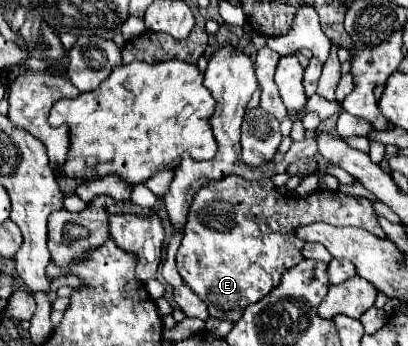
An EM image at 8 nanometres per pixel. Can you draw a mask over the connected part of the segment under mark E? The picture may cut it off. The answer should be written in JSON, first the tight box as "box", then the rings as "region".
{"box":[176,175,386,323],"region":[[[238,175],[212,181],[194,195],[184,237],[176,253],[178,273],[208,305],[210,317],[236,323],[246,305],[268,295],[278,287],[282,273],[304,259],[300,253],[304,241],[296,237],[294,229],[316,221],[338,227],[356,225],[378,237],[386,237],[372,203],[364,197],[326,189],[318,189],[306,197],[286,197],[276,191],[270,179],[246,181]]]}

